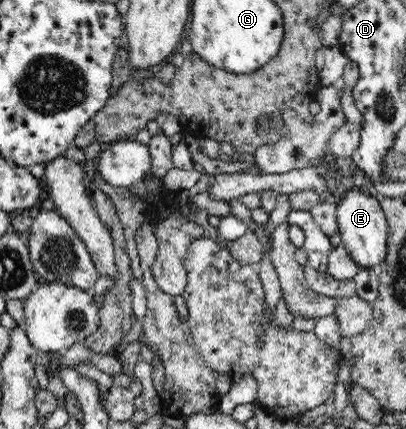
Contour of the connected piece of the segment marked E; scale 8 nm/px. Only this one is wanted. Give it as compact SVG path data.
M358 189L350 190L337 206L337 222L341 245L349 252L360 269L379 268L387 253L389 225L380 206L380 200L374 195L362 193Z

